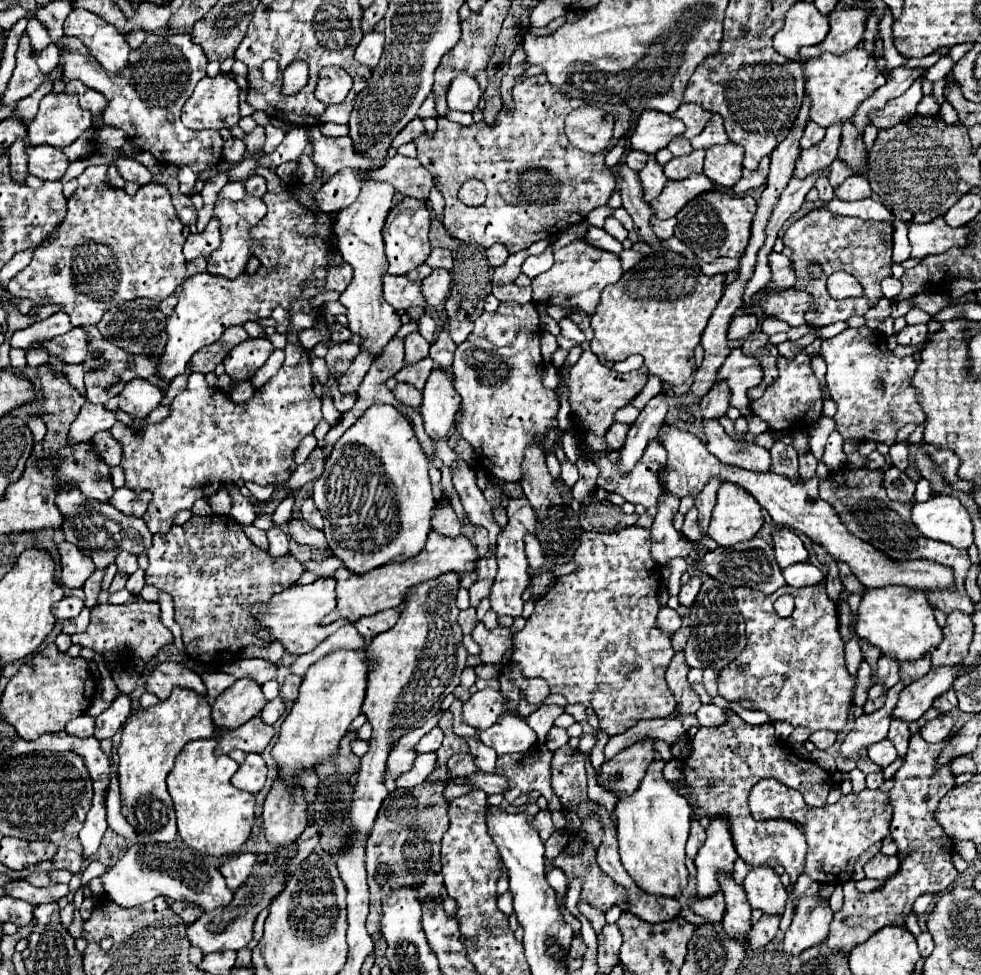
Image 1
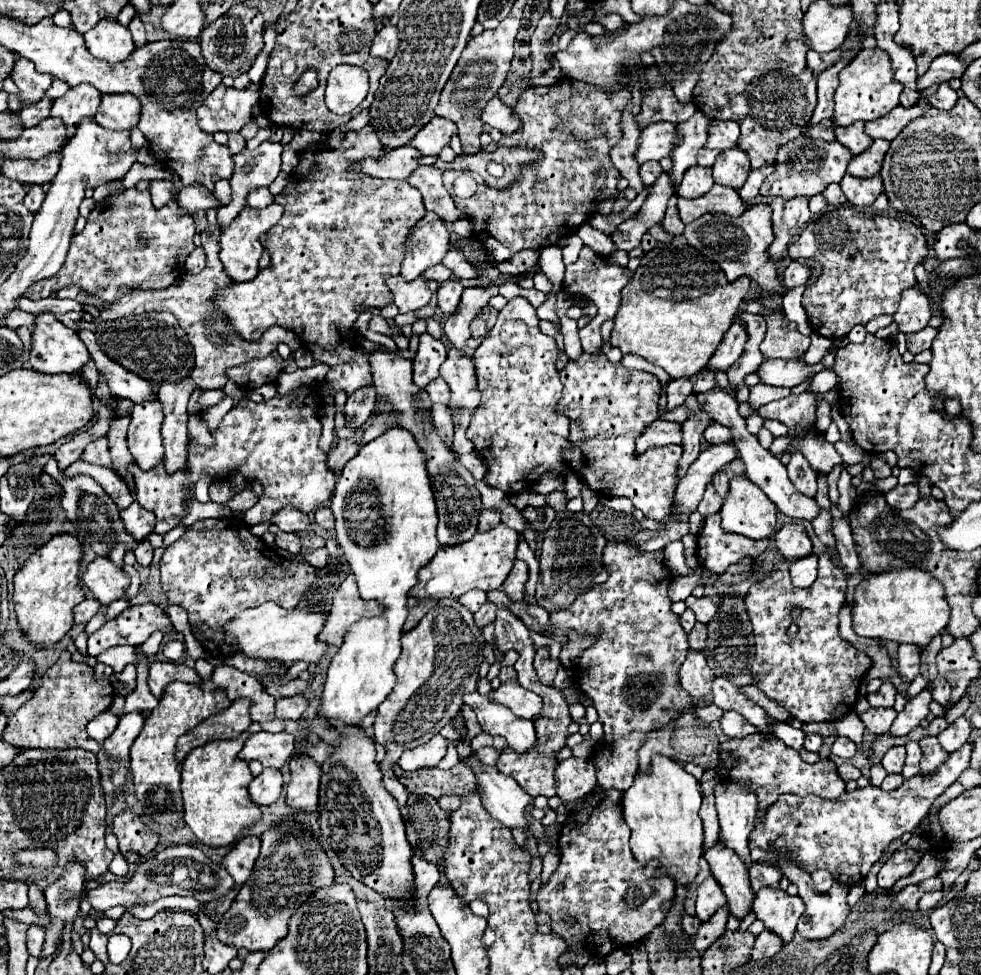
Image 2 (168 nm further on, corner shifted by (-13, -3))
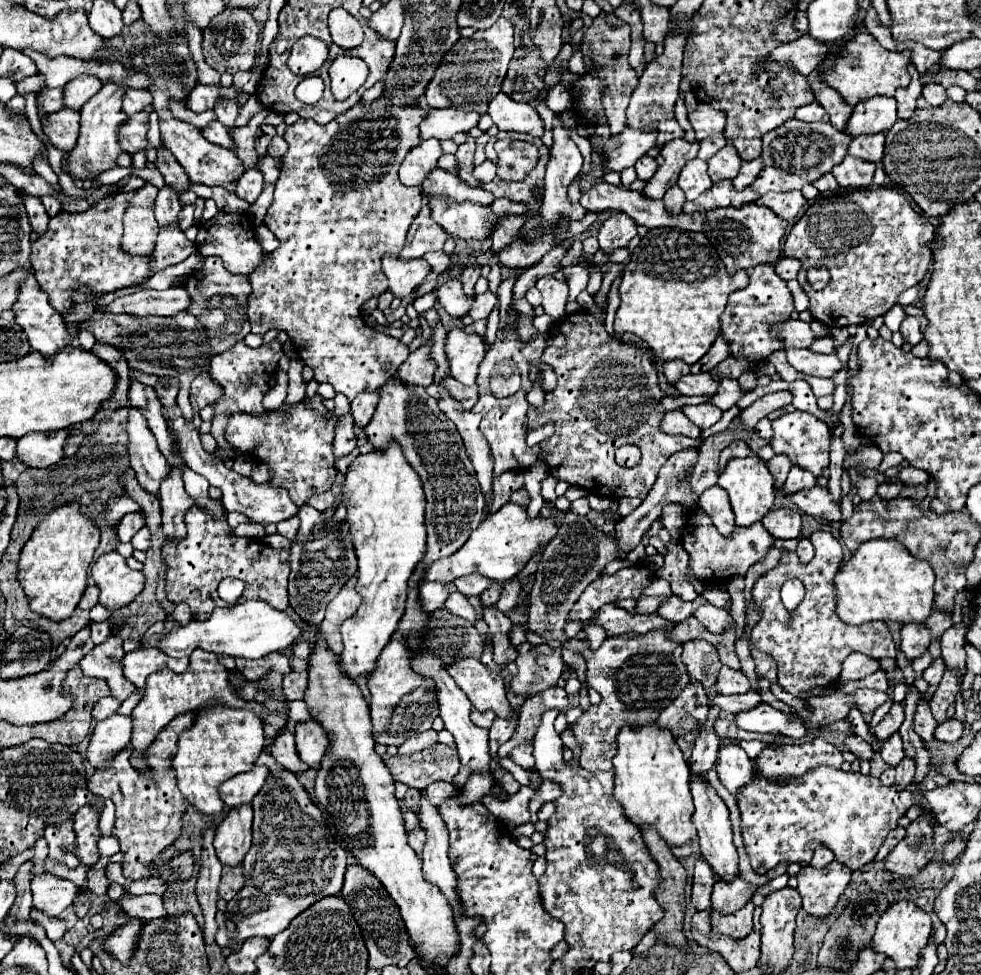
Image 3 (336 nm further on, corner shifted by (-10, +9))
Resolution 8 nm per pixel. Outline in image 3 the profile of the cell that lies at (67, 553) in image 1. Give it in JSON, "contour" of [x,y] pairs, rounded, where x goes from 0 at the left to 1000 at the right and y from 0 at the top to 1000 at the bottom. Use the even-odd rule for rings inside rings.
{"contour":[[[110,566],[94,578],[94,593],[102,607],[102,619],[116,628],[130,622],[147,605],[147,589],[130,583],[128,572]]]}

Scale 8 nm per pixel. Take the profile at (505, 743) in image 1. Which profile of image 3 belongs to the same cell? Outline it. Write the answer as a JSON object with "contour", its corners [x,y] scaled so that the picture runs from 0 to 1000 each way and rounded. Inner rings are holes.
{"contour":[[[483,675],[475,677],[463,677],[455,683],[457,691],[465,697],[465,702],[471,706],[471,710],[477,714],[481,724],[489,730],[504,728],[510,736],[520,736],[522,726],[516,718],[516,706],[514,697],[502,697],[497,685]]]}

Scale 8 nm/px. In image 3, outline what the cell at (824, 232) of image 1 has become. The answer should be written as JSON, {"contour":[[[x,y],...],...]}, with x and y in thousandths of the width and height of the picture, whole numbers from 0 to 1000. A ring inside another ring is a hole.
{"contour":[[[897,191],[889,195],[871,195],[864,199],[842,201],[826,209],[826,213],[801,242],[799,263],[813,265],[818,269],[811,287],[826,306],[826,322],[844,336],[858,336],[866,332],[883,332],[893,324],[901,324],[913,312],[917,299],[926,297],[928,293],[934,293],[946,277],[950,258],[944,254],[944,250],[950,246],[952,232],[946,228],[946,224],[936,219],[928,211],[924,201],[917,199],[913,193]],[[834,271],[842,273],[848,281],[848,289],[836,299],[832,299],[822,285],[822,277]]]}

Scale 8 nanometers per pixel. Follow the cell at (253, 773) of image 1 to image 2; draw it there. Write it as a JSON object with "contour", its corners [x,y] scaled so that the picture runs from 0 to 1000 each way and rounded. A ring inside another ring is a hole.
{"contour":[[[268,788],[268,792],[264,796],[260,796],[258,802],[254,804],[254,814],[256,814],[258,823],[262,823],[264,827],[272,827],[284,818],[286,806],[288,806],[286,790]]]}

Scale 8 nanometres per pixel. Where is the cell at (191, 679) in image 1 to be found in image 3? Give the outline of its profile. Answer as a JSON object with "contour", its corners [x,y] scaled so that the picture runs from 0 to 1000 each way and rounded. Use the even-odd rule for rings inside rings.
{"contour":[[[145,665],[145,667],[133,669],[124,675],[126,693],[135,702],[139,702],[143,708],[147,708],[151,691],[161,689],[165,685],[173,685],[183,691],[192,685],[192,675],[173,675],[167,669],[161,669],[159,665]]]}

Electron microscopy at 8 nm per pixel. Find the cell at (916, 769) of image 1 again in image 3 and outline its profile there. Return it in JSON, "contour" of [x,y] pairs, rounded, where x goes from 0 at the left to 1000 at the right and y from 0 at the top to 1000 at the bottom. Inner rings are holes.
{"contour":[[[938,718],[934,722],[934,732],[932,732],[932,751],[942,761],[948,761],[948,759],[952,759],[952,749],[954,749],[954,738],[950,736],[948,724],[944,718]]]}

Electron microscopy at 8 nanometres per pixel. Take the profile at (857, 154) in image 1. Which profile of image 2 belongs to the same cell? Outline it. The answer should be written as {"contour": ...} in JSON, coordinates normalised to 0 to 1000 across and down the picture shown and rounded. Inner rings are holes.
{"contour":[[[878,123],[872,125],[872,127],[867,127],[867,129],[861,129],[861,131],[853,129],[853,131],[851,131],[851,139],[853,139],[853,144],[855,144],[859,150],[863,150],[870,158],[882,156],[882,154],[890,148],[890,144],[888,144],[888,139],[884,139],[884,135],[882,135],[880,129],[882,129],[882,127],[880,127]]]}

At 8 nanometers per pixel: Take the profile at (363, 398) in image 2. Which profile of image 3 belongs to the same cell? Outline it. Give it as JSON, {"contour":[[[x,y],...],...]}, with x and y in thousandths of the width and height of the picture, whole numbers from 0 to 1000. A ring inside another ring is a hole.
{"contour":[[[349,427],[345,429],[345,437],[343,437],[343,449],[340,449],[340,470],[351,470],[355,468],[359,462],[363,459],[363,447],[361,447],[361,431],[359,427]]]}

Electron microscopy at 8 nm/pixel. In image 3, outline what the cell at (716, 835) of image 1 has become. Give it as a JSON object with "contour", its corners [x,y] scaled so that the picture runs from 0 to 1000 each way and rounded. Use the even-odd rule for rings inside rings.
{"contour":[[[740,761],[734,765],[732,777],[730,777],[730,792],[738,808],[750,814],[756,806],[760,806],[767,800],[769,788],[765,777],[752,763]]]}

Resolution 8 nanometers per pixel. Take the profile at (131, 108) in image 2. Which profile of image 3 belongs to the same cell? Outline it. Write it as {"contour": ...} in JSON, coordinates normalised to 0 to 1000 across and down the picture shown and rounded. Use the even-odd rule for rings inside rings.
{"contour":[[[130,90],[130,94],[126,96],[126,103],[124,103],[124,113],[130,119],[135,119],[139,115],[145,115],[151,107],[155,107],[155,96],[151,92]]]}

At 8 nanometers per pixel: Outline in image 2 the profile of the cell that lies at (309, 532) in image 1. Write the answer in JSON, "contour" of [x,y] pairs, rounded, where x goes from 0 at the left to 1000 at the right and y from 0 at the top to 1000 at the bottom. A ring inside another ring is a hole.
{"contour":[[[293,519],[293,521],[288,521],[286,525],[282,525],[278,529],[278,537],[282,537],[284,544],[288,544],[288,546],[303,546],[303,548],[307,548],[307,546],[313,546],[317,533],[315,533],[313,527],[301,523],[299,519]]]}

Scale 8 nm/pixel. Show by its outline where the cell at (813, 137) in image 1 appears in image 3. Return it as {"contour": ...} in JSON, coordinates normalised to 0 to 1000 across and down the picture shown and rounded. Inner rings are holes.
{"contour":[[[828,105],[828,107],[822,107],[822,109],[813,111],[809,121],[818,123],[818,125],[836,125],[836,123],[844,125],[844,117],[840,115],[840,111],[836,111],[834,105]]]}

